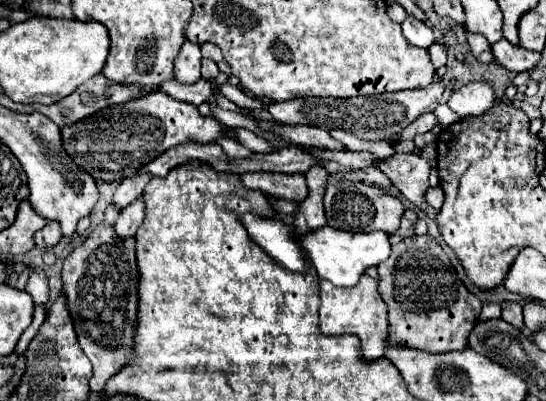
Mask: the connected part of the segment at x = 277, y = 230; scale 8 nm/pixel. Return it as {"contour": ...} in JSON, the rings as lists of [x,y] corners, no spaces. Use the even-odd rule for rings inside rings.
{"contour":[[[244,213],[240,217],[244,223],[250,239],[268,251],[268,255],[280,263],[282,267],[300,273],[308,271],[310,267],[316,269],[318,279],[332,281],[336,287],[354,287],[360,279],[360,275],[372,267],[378,265],[380,261],[388,259],[390,255],[390,243],[388,235],[384,231],[372,231],[372,233],[350,233],[350,231],[340,231],[330,225],[308,231],[304,235],[292,235],[294,227],[286,223],[284,219],[278,217],[260,217],[254,213]]]}

